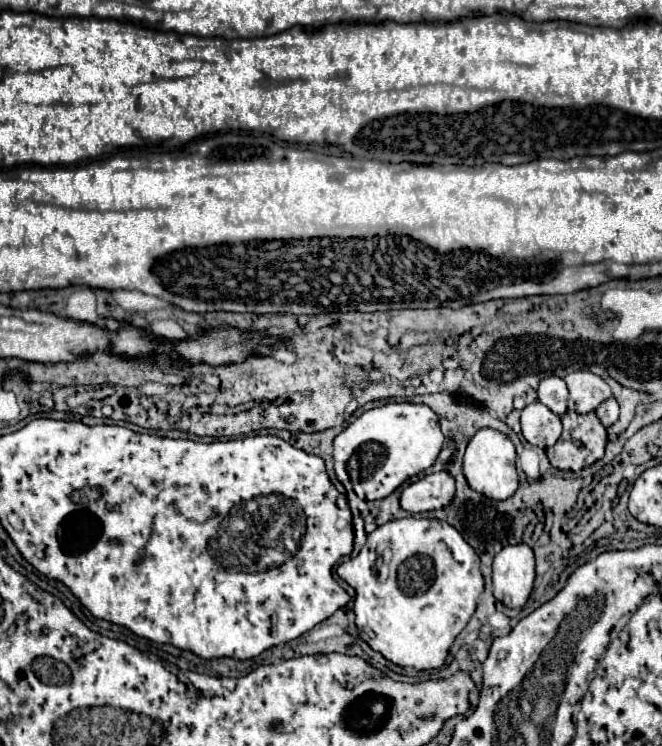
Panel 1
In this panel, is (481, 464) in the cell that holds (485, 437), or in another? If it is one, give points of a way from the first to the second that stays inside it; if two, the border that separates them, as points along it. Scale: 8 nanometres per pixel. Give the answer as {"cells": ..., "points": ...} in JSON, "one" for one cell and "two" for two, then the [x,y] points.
{"cells":"one","points":[[482,451]]}

